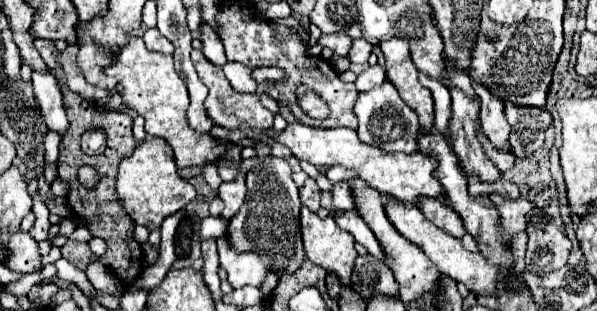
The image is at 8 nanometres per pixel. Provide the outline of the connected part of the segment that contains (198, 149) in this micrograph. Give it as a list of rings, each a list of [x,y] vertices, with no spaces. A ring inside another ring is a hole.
[[[129,37],[129,43],[117,55],[117,63],[113,63],[113,67],[107,67],[105,75],[115,77],[123,85],[123,99],[127,107],[145,117],[147,135],[161,137],[173,147],[177,167],[183,169],[191,165],[215,163],[225,153],[225,147],[209,133],[197,133],[189,127],[185,117],[189,95],[185,91],[183,79],[173,67],[173,55],[153,55],[147,51],[141,37]]]

